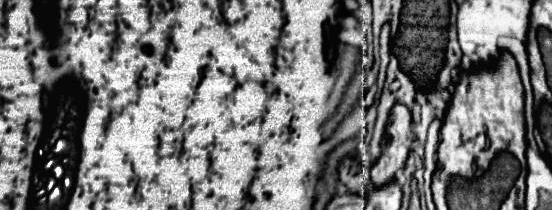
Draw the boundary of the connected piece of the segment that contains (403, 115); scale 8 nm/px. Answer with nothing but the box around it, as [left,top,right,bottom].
[372,103,414,187]

